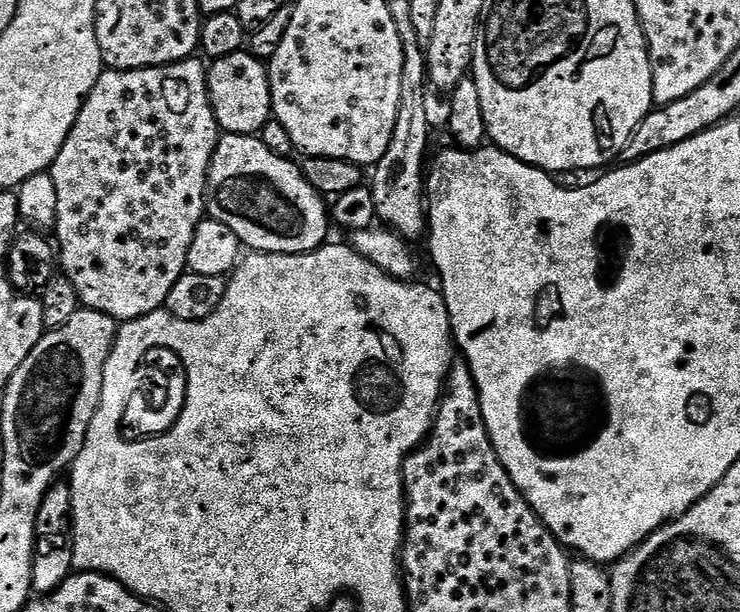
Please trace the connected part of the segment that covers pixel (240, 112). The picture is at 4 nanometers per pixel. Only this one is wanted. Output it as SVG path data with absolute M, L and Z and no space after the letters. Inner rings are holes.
M251 51L235 52L221 60L211 61L208 73L208 93L221 133L233 136L254 136L263 133L272 115L272 87L265 61Z

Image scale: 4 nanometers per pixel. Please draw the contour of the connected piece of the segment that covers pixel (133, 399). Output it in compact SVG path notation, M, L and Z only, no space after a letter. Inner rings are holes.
M153 345L128 365L128 372L122 377L120 388L120 405L118 406L118 422L126 422L122 430L122 438L128 438L134 445L140 444L138 436L156 434L162 430L174 430L192 401L189 388L190 365L179 349L172 345Z

